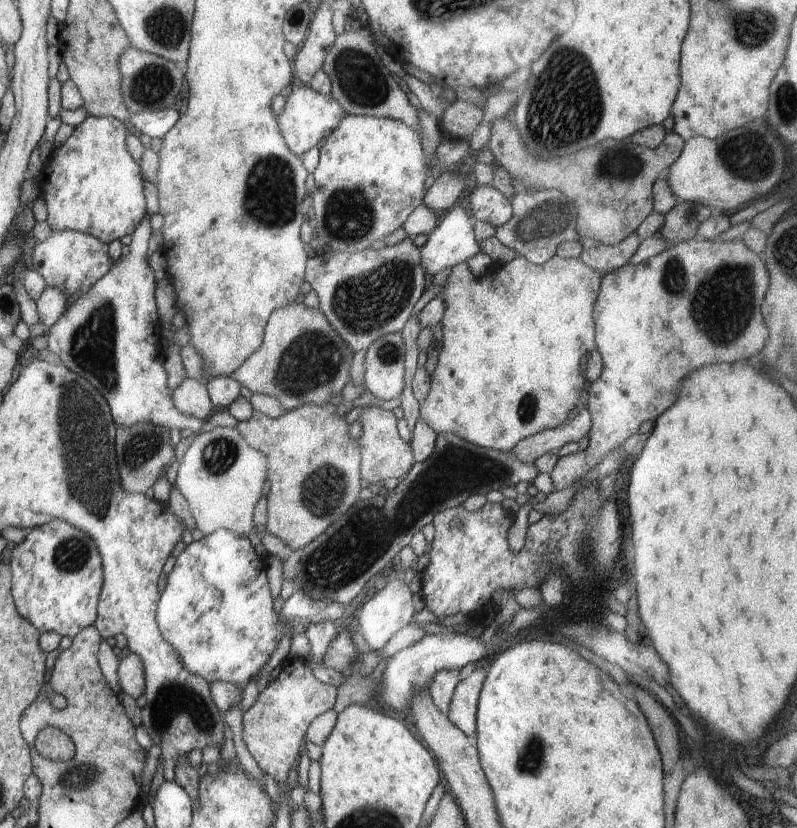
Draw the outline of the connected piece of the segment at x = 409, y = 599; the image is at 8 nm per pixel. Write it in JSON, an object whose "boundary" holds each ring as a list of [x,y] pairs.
{"boundary":[[[391,577],[385,588],[374,591],[364,601],[356,613],[358,632],[362,634],[372,651],[382,649],[396,632],[399,632],[408,624],[412,624],[413,616],[416,613],[413,600],[414,596],[408,584],[404,580]]]}

